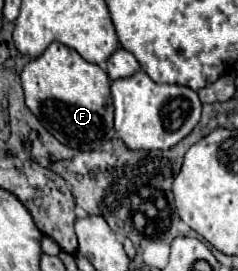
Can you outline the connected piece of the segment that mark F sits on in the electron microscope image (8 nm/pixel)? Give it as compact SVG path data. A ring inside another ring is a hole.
M52 43L40 57L32 59L22 69L20 79L28 109L60 143L80 151L94 151L116 137L110 77L98 65L82 59L74 49Z

